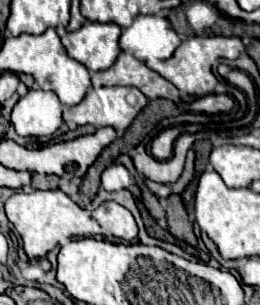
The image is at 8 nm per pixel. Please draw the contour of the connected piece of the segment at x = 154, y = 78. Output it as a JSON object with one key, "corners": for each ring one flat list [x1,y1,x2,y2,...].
{"corners":[[120,52,116,62,100,72,92,74,92,86,134,86,138,88,146,98,168,98,178,100,180,92,174,84,164,80,160,74,150,70,144,62,134,58,130,52]]}

